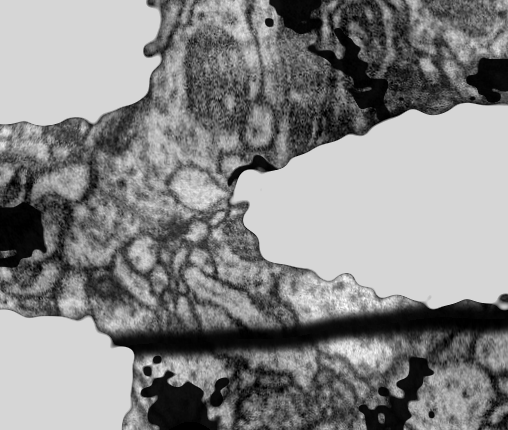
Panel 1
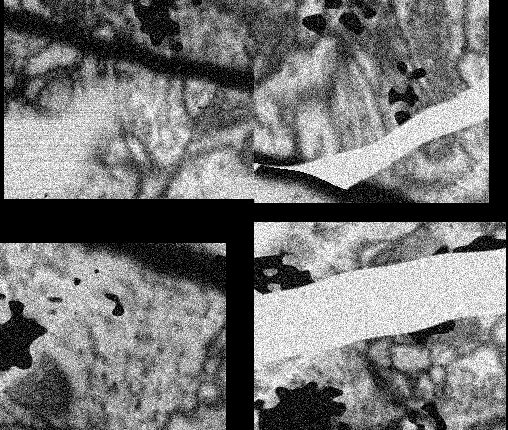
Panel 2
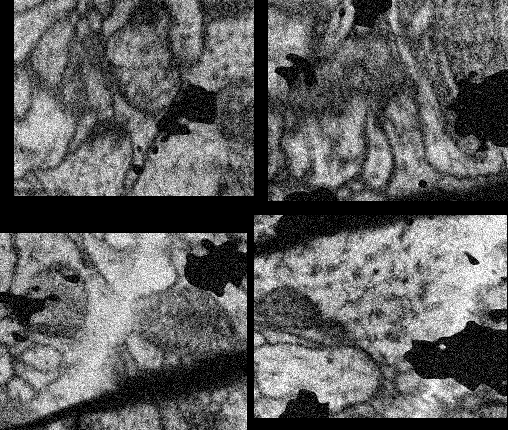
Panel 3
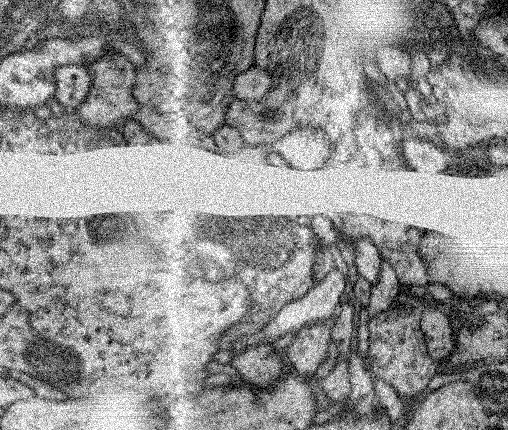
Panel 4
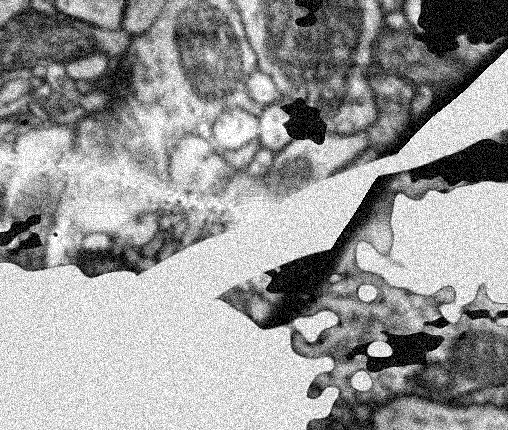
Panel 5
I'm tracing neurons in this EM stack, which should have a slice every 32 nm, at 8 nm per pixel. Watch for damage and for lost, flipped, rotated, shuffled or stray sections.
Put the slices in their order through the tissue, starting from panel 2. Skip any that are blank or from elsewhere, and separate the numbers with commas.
2, 4, 1, 3, 5

